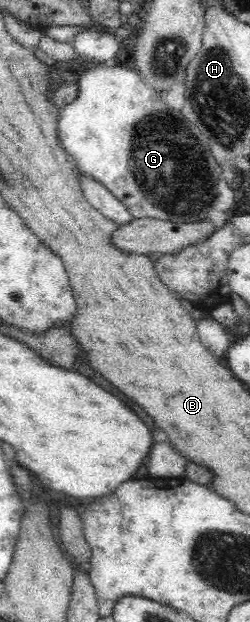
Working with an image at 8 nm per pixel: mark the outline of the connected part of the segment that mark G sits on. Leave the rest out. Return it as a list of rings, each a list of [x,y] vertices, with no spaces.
[[[118,62],[115,65],[94,65],[85,68],[78,73],[78,95],[70,103],[59,107],[60,116],[57,117],[57,140],[60,141],[61,148],[69,155],[69,159],[74,162],[78,170],[86,172],[91,179],[104,184],[104,187],[118,200],[125,205],[133,218],[154,218],[167,222],[178,223],[198,223],[210,219],[214,211],[227,212],[234,205],[233,193],[224,183],[222,169],[218,166],[211,153],[208,138],[205,134],[200,135],[196,126],[182,114],[181,110],[169,110],[166,102],[151,86],[141,80],[136,70],[121,66]]]

